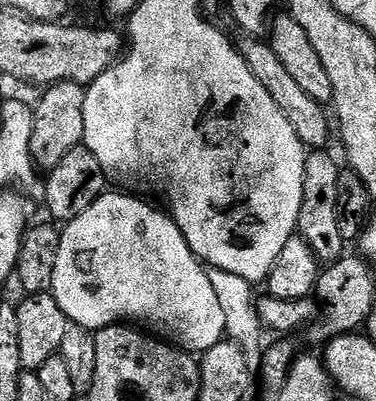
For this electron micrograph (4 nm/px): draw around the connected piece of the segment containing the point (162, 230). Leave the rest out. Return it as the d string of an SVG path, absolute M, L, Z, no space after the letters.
M111 191L98 196L85 214L66 221L59 238L51 292L68 321L92 330L110 328L116 322L130 322L192 354L202 354L217 346L227 335L220 300L209 282L207 268L193 254L175 221L166 211L158 212L135 196Z

